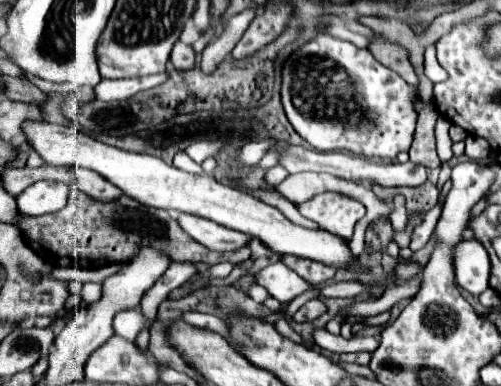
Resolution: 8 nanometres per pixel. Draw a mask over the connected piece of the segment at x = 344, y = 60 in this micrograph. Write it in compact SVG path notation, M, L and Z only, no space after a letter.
M317 34L313 36L309 42L301 44L285 62L283 62L283 70L281 70L281 102L283 102L283 108L285 108L285 114L291 122L291 126L295 128L295 132L305 140L309 142L315 150L323 150L323 152L329 152L329 150L345 150L345 152L353 152L353 154L361 154L361 156L375 156L375 158L389 158L393 160L399 152L407 152L409 146L411 146L411 140L413 140L413 132L415 132L415 120L417 120L417 112L413 110L413 88L397 74L393 72L391 68L383 66L379 60L375 60L375 56L369 52L369 50L363 50L363 48L357 48L355 44L351 42L345 42L345 40L337 40L333 36L327 36L327 34Z

